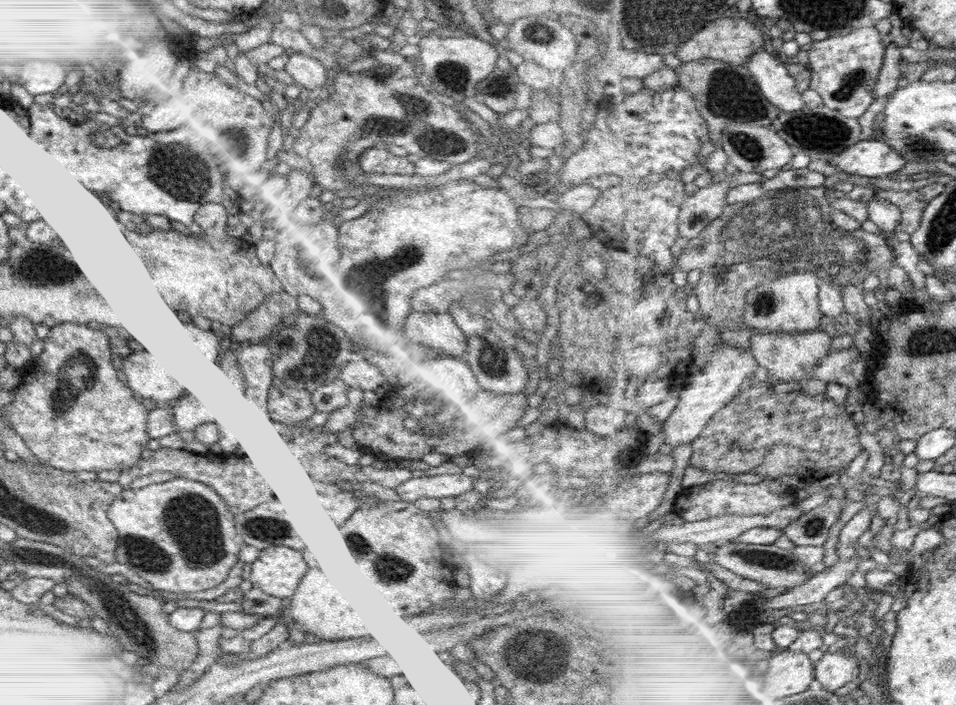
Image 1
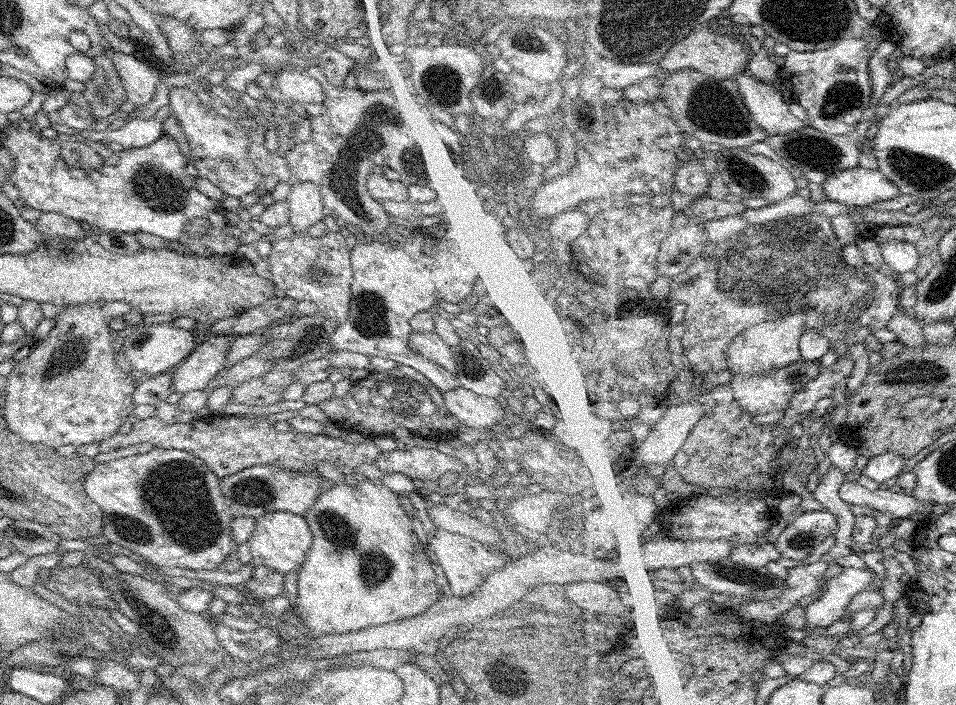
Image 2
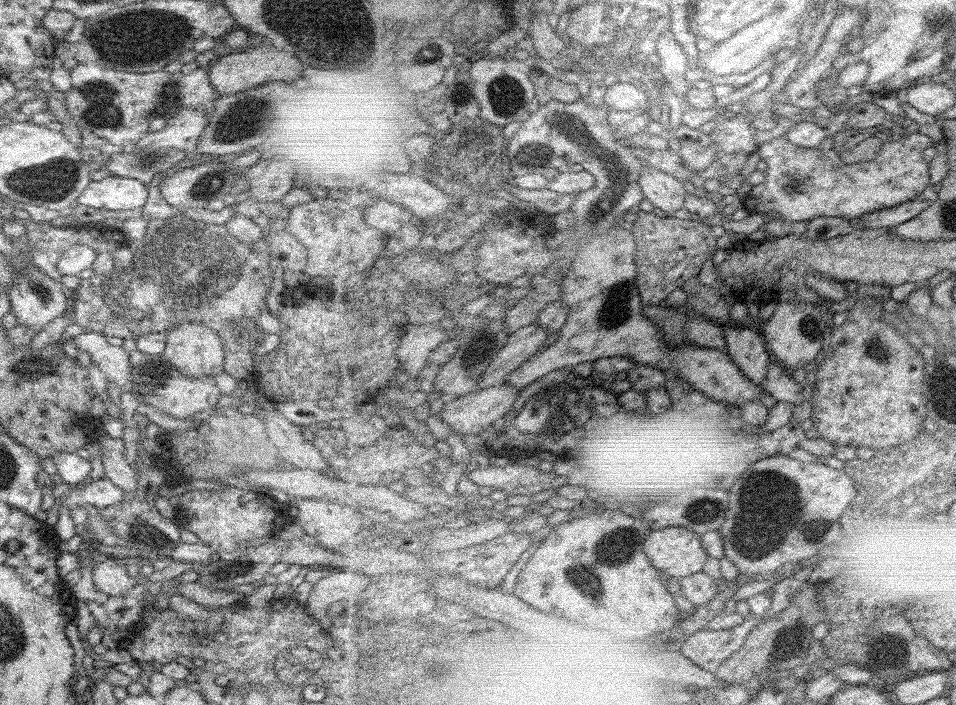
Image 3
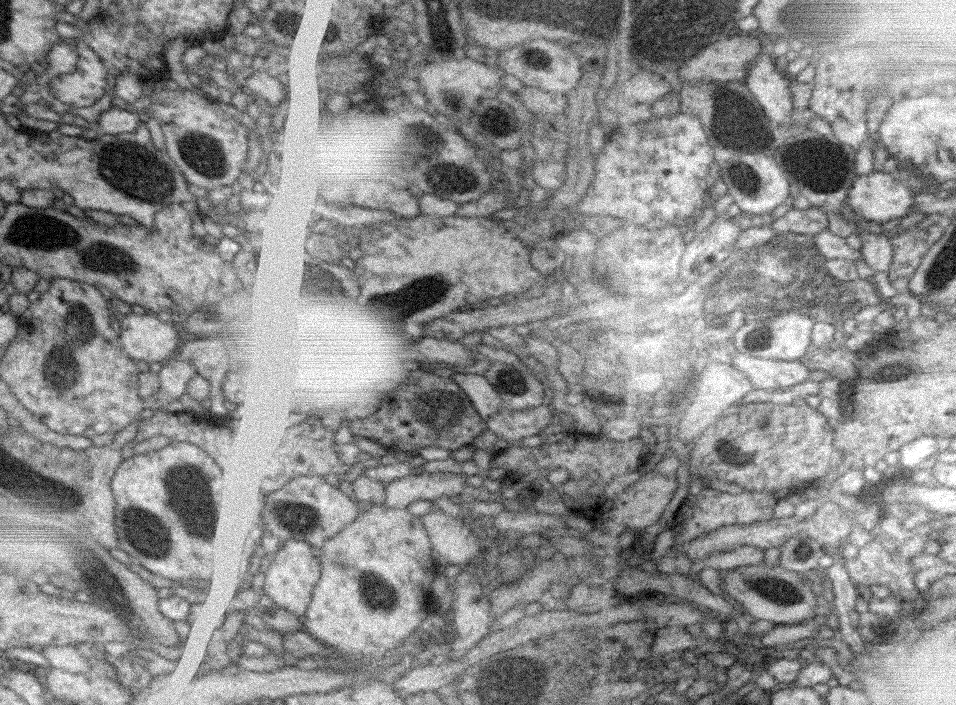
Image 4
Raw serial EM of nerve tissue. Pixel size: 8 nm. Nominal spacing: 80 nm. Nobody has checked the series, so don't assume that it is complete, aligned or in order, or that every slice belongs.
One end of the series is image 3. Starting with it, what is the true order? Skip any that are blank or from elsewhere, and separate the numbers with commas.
3, 2, 1, 4

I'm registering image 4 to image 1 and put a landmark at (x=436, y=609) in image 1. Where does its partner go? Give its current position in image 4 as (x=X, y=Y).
(x=420, y=649)

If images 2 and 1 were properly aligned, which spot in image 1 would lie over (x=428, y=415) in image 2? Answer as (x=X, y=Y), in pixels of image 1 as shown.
(x=460, y=437)

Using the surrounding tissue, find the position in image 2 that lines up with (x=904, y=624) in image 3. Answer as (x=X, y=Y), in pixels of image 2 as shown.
(x=51, y=620)

